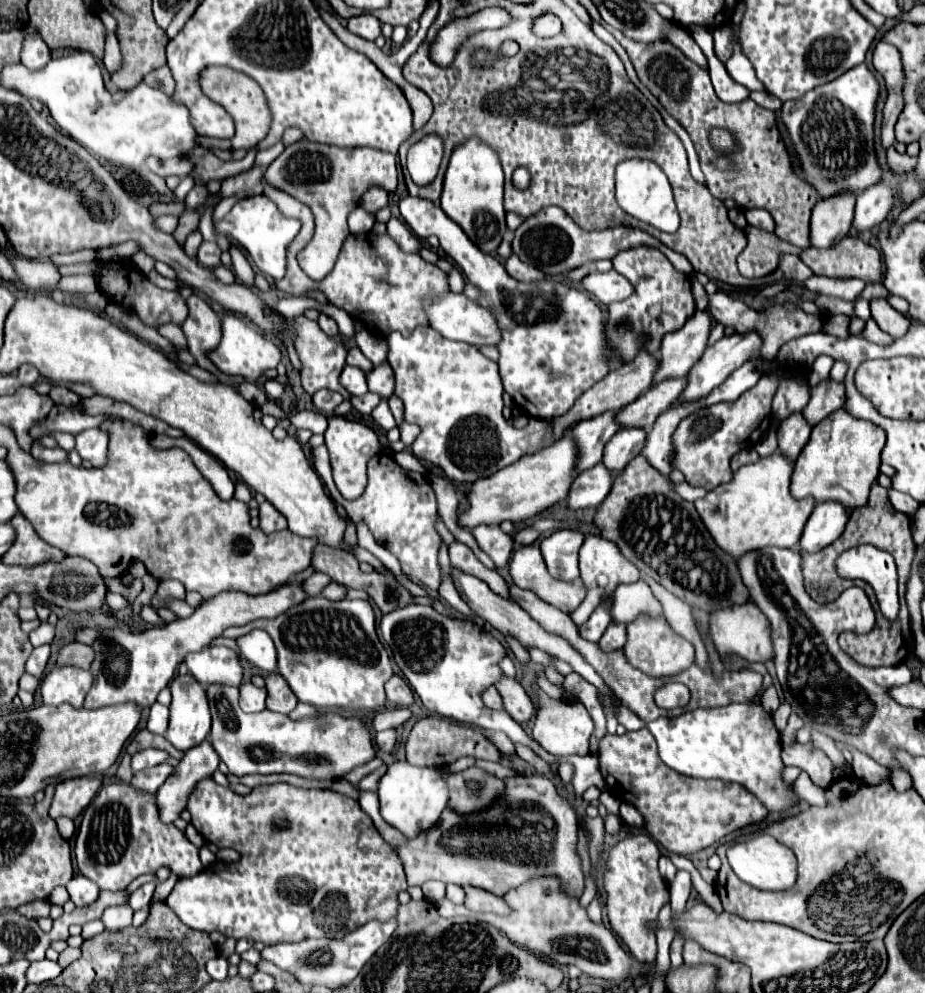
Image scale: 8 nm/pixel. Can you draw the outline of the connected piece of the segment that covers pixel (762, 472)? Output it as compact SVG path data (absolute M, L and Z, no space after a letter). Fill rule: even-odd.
M773 453L753 465L743 465L729 483L721 483L715 491L695 501L703 525L715 543L733 559L739 559L747 551L757 551L759 547L795 547L799 543L815 501L811 497L801 501L791 497L791 473L793 465L781 453Z

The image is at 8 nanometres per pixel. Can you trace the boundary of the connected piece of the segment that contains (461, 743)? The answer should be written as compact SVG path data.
M445 717L417 719L417 723L413 725L413 729L409 733L405 751L407 751L407 761L411 765L423 765L423 767L435 767L435 765L443 767L443 765L457 761L459 757L465 757L465 755L471 755L477 759L487 759L487 761L501 761L499 749L495 749L493 743L487 741L477 727L459 725Z

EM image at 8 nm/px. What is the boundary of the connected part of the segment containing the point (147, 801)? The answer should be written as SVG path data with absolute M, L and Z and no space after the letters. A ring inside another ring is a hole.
M105 783L87 805L75 837L75 857L81 875L109 891L125 889L135 877L155 873L163 865L179 879L189 879L203 871L199 849L189 843L183 831L159 819L155 795L131 791L129 783Z

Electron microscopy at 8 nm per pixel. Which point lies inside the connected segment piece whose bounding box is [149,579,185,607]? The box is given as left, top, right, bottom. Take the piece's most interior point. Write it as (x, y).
(168, 588)

